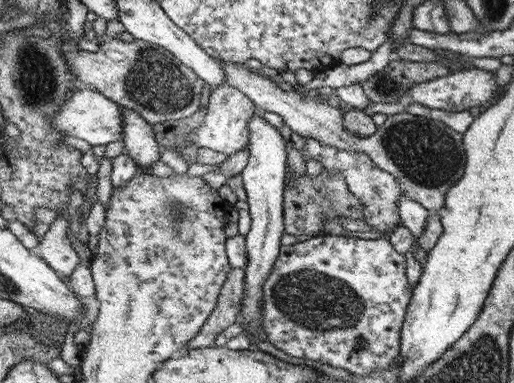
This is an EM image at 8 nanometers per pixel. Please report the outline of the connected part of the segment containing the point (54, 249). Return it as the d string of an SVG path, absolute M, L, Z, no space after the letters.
M65 210L57 212L58 215L63 216L59 216L50 223L50 230L39 238L40 242L35 249L51 267L55 268L55 271L60 271L61 274L69 278L80 261L67 238L68 213Z

